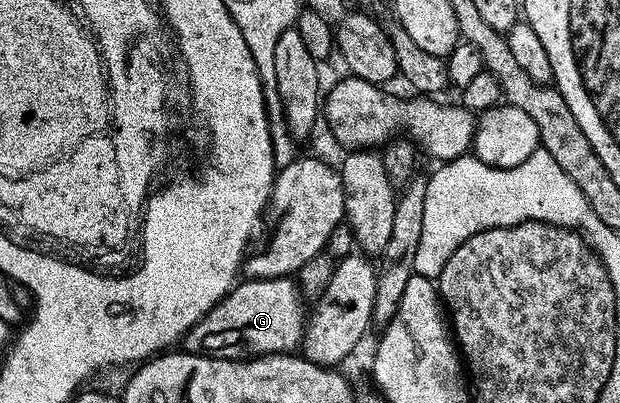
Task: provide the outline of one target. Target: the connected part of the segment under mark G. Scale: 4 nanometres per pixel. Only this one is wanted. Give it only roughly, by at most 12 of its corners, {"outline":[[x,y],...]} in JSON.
{"outline":[[242,279],[184,351],[253,360],[302,347],[292,279]]}

